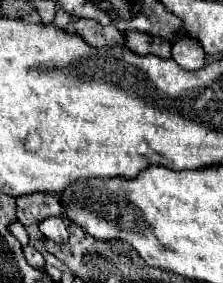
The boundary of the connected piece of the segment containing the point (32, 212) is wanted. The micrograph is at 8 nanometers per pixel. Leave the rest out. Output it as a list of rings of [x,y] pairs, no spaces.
[[[34,192],[16,198],[16,214],[18,220],[24,226],[30,226],[34,222],[42,222],[50,216],[64,216],[64,206],[60,204],[60,198],[48,192]]]

